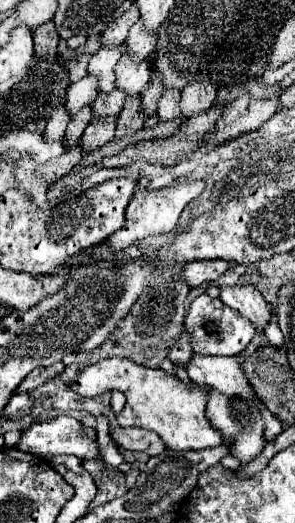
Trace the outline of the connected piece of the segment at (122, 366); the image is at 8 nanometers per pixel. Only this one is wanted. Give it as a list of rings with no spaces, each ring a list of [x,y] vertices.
[[[114,357],[104,359],[94,365],[86,365],[70,381],[72,389],[82,397],[98,397],[106,391],[122,391],[126,395],[126,405],[118,415],[120,427],[144,427],[156,431],[168,449],[186,451],[186,449],[206,449],[222,443],[218,431],[214,431],[204,417],[206,407],[206,389],[182,383],[180,379],[168,375],[162,369],[148,369],[132,363],[130,359]]]

